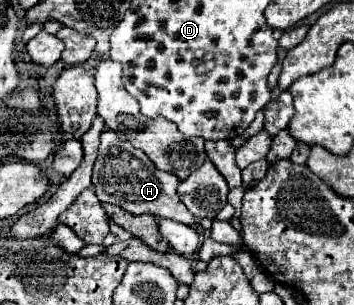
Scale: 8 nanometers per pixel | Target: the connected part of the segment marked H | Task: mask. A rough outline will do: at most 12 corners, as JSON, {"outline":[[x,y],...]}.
{"outline":[[102,133],[92,173],[102,203],[200,231],[178,177]]}

